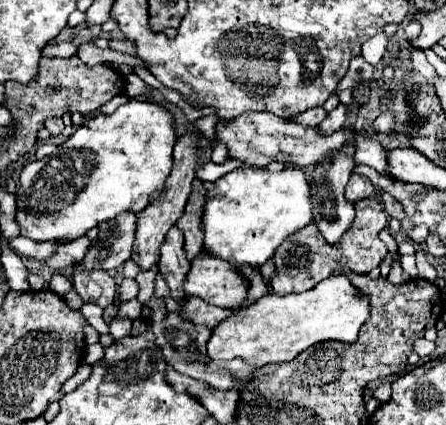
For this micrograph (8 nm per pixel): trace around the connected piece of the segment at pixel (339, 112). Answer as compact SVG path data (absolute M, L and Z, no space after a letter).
M338 105L338 107L332 109L332 111L328 113L328 117L320 123L320 131L324 131L326 135L330 135L330 133L334 133L336 129L342 129L342 127L346 125L346 121L348 121L348 115L350 115L348 105Z

